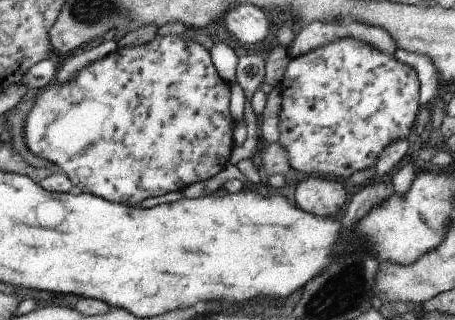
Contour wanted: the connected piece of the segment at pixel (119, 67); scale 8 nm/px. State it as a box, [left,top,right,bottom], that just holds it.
[23,34,237,206]

